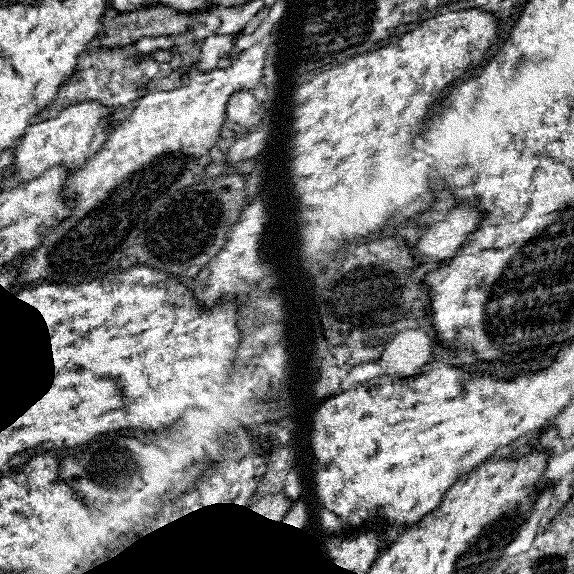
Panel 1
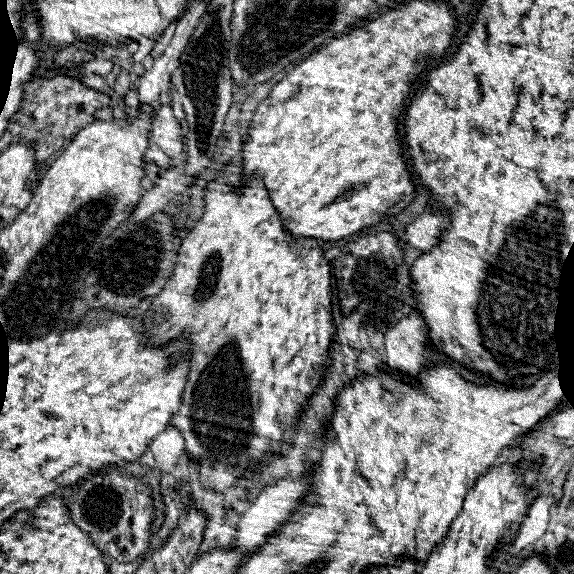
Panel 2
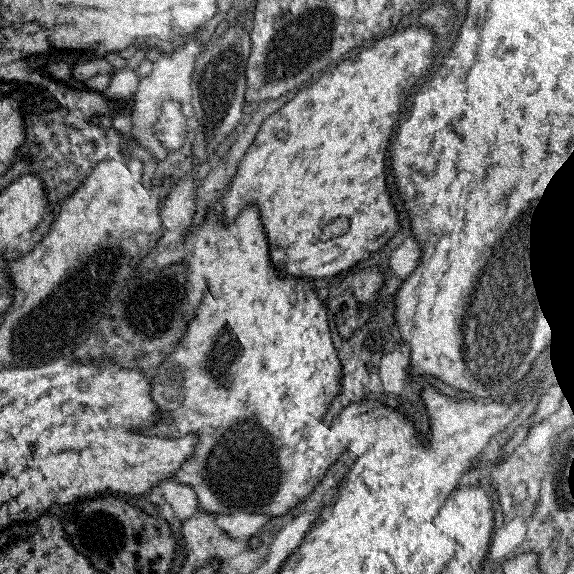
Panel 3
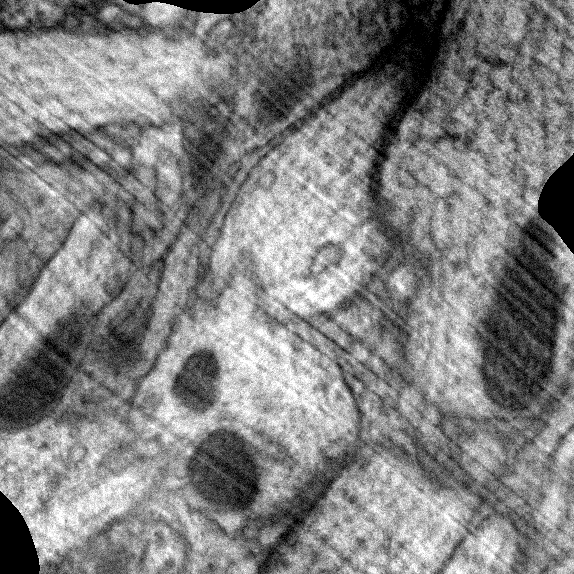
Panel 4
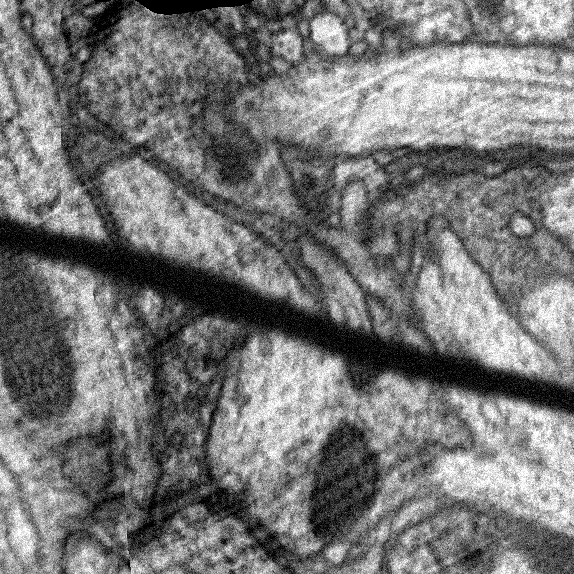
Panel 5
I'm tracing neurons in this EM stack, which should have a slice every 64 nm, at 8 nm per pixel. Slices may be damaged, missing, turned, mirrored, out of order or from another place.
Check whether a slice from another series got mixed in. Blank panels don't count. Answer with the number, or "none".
none

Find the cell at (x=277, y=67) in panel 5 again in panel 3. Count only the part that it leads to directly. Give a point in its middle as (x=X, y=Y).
(x=171, y=80)

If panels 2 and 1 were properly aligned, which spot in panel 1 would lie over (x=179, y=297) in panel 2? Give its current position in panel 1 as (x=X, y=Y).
(x=225, y=274)

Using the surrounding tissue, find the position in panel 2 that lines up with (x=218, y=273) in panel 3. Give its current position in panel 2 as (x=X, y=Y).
(x=227, y=250)

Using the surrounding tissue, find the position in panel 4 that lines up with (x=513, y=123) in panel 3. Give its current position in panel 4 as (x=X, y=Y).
(x=507, y=134)

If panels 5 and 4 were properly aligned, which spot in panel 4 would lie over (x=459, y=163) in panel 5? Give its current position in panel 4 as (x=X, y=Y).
(x=54, y=151)

